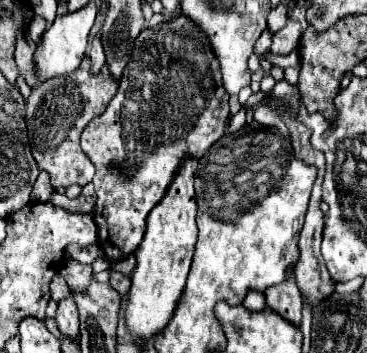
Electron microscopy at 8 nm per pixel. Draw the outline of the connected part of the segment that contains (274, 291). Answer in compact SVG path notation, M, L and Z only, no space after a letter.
M288 274L284 282L266 288L264 296L266 296L266 306L268 308L272 308L284 320L288 320L296 328L300 328L300 320L302 320L302 296L298 292L298 286L296 286L292 274Z

